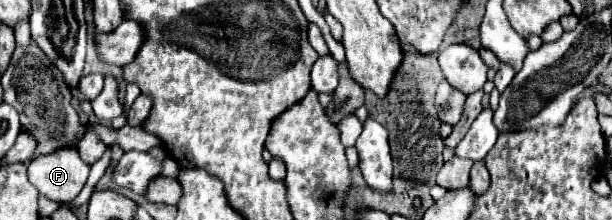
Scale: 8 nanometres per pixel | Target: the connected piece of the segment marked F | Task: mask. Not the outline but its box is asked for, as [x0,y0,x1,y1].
[27,148,89,202]

